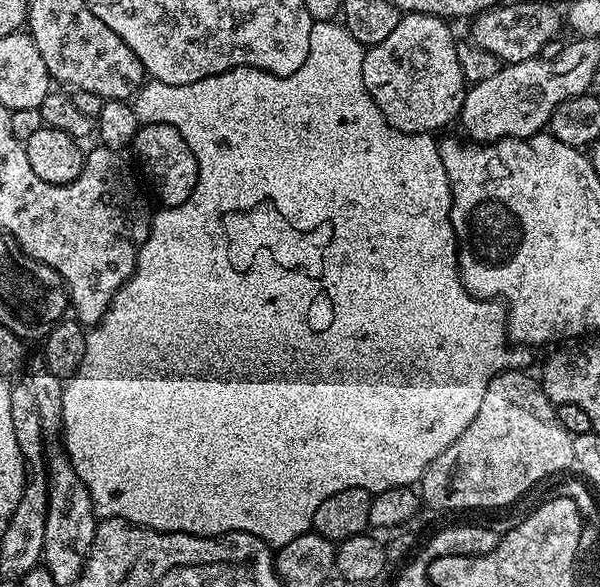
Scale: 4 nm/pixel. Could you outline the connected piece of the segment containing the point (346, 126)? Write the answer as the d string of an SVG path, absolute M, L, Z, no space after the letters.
M333 19L318 21L309 33L307 59L303 67L299 67L299 71L291 75L275 77L272 73L262 69L228 69L226 73L220 73L184 87L170 87L162 81L149 79L132 98L131 104L135 115L143 123L162 121L175 127L183 135L183 139L187 139L187 147L191 147L197 160L199 175L195 183L195 191L191 191L187 203L161 207L158 208L158 213L156 210L152 214L149 234L137 256L135 271L125 280L125 286L113 296L113 303L106 311L105 318L86 332L83 363L79 363L73 376L64 382L62 391L63 438L65 437L66 443L69 444L67 453L74 468L77 469L79 479L90 492L93 509L98 518L120 517L133 525L143 525L146 529L155 529L162 533L194 533L197 537L220 538L230 533L250 533L271 547L287 545L313 529L315 511L319 511L319 503L323 503L323 499L331 499L331 495L339 491L359 487L374 494L400 485L416 486L425 473L426 467L439 455L443 455L443 451L447 451L447 447L451 447L451 443L455 443L455 439L459 439L459 435L467 431L471 419L479 415L479 407L483 404L483 394L487 392L487 383L491 383L494 375L509 366L524 366L521 365L525 361L526 350L524 348L505 349L505 345L507 346L507 310L504 304L496 299L473 296L465 290L465 285L461 282L461 273L457 269L457 235L451 221L453 196L447 179L447 171L443 167L443 159L439 155L438 138L427 133L404 133L391 127L391 123L385 118L383 111L379 111L375 99L371 99L363 83L363 59L366 52L366 46L358 43L345 30L344 24Z

